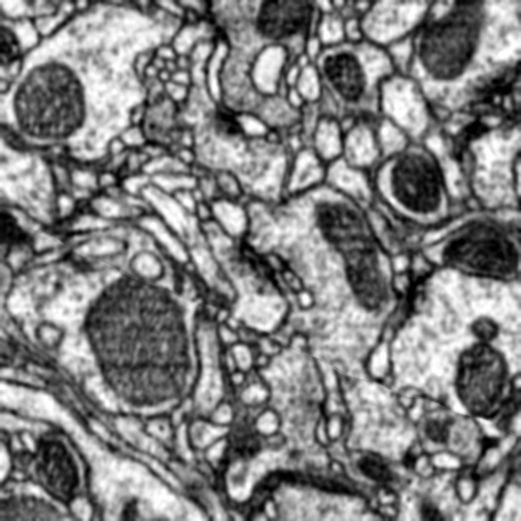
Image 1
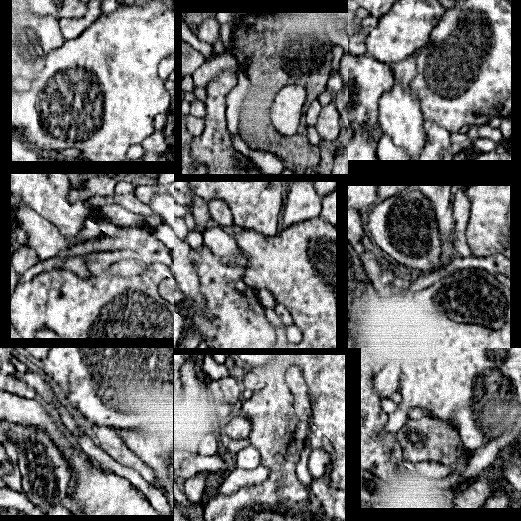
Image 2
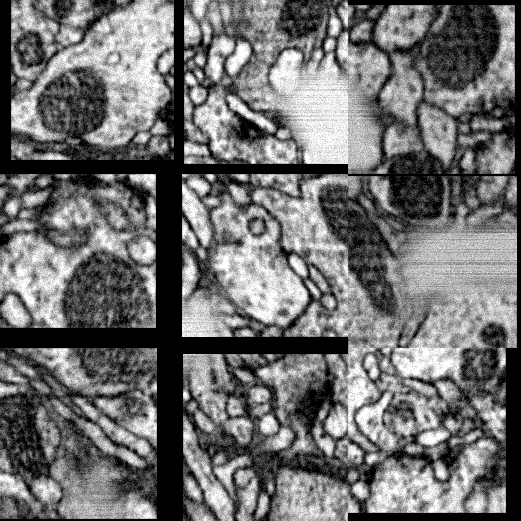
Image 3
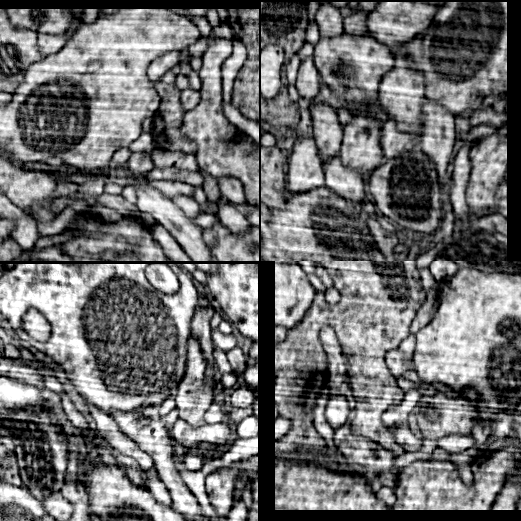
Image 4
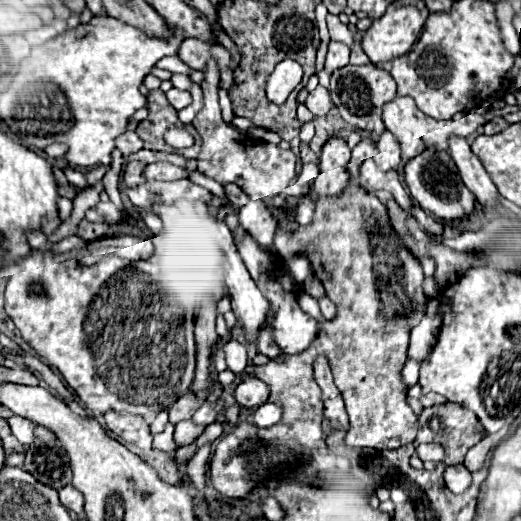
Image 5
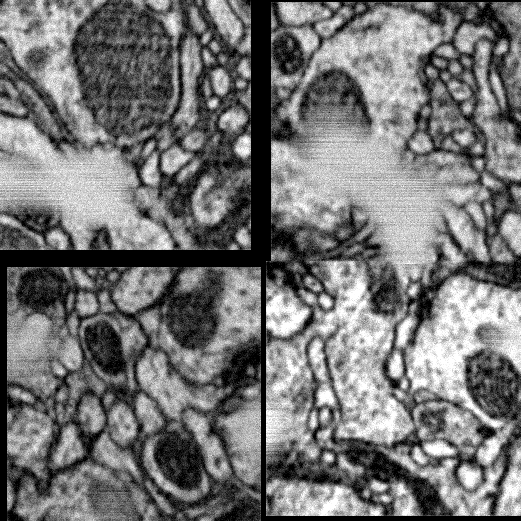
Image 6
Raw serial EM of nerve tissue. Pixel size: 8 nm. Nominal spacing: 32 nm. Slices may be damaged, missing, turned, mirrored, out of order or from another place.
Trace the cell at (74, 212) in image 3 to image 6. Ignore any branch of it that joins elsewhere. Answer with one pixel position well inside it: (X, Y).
(114, 68)

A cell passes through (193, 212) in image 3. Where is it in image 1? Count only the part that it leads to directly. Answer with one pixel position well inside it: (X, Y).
(186, 226)

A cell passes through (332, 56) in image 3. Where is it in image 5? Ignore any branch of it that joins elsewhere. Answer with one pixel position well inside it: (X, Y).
(319, 102)

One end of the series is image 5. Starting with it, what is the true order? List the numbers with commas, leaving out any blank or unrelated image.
5, 6, 1, 2, 4, 3

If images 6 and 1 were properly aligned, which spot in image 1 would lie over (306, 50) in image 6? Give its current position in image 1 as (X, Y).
(25, 45)

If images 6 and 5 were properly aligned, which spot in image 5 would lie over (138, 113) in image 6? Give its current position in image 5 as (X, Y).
(150, 383)

